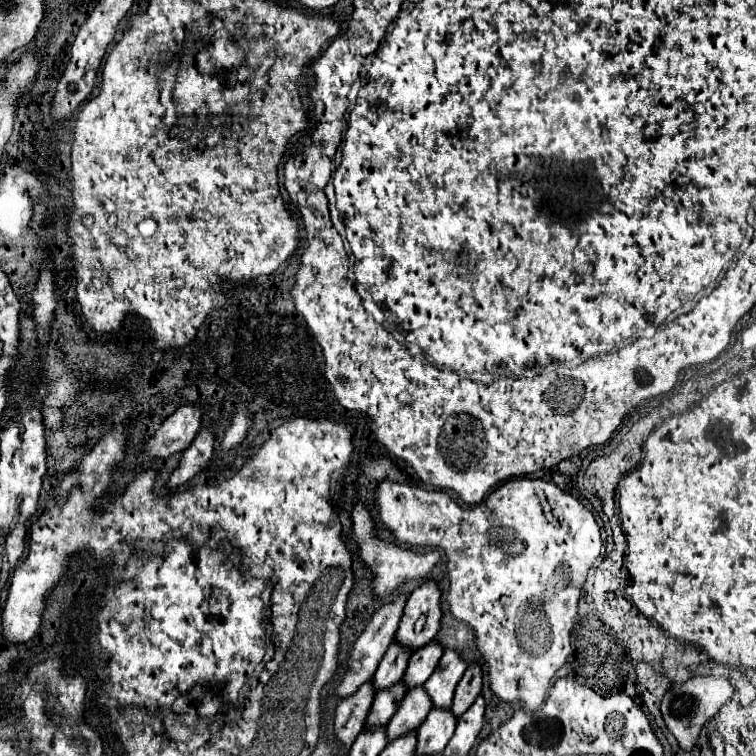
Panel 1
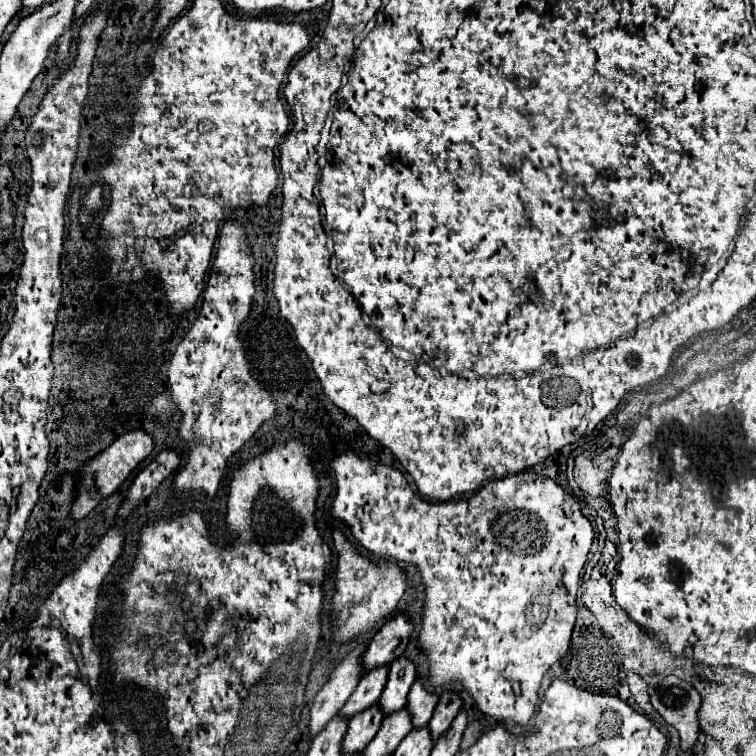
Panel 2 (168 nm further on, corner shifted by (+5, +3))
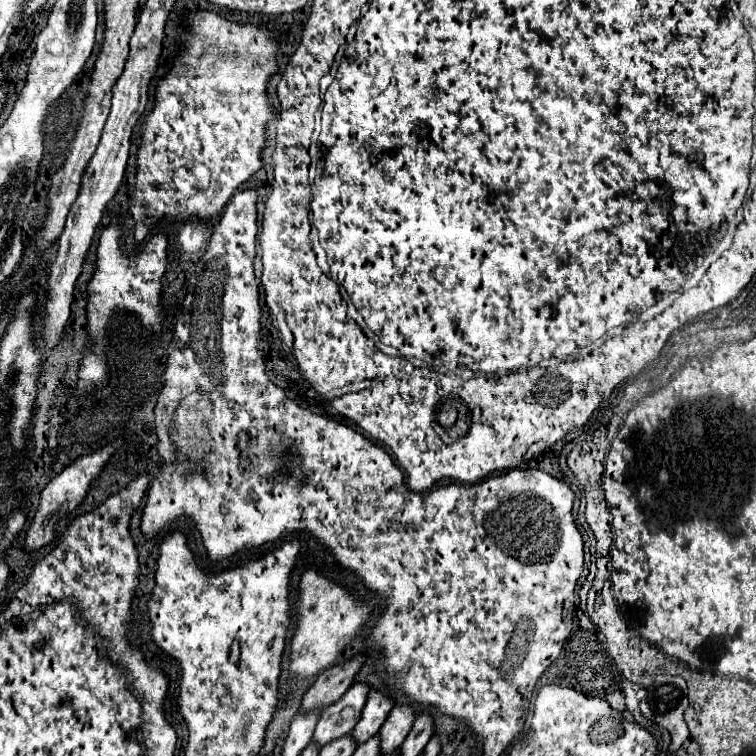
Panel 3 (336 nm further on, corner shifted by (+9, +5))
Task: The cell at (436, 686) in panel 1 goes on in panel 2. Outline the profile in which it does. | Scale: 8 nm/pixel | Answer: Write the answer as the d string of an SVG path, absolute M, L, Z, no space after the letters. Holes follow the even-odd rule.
M421 676L415 680L415 684L411 686L409 692L409 700L407 700L407 710L413 714L413 726L421 728L429 724L429 718L433 716L433 710L437 706L437 694L433 694L431 690L427 690L425 682L421 680Z

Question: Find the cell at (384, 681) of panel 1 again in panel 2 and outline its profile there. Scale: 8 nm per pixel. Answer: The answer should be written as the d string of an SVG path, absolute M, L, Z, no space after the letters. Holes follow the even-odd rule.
M379 666L379 668L369 670L369 674L365 674L359 680L359 686L355 688L355 692L349 698L349 702L341 708L339 714L351 718L353 714L363 712L365 708L377 704L377 700L383 694L385 682L387 682L387 672L389 672L389 666Z

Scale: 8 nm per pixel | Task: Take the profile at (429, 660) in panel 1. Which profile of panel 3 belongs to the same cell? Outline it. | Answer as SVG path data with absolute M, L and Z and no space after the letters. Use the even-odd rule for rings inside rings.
M379 690L369 692L361 720L357 722L357 726L351 732L351 738L357 742L357 746L365 744L369 738L377 736L381 724L385 722L385 716L391 712L391 708L393 708L393 702L383 692L379 692Z

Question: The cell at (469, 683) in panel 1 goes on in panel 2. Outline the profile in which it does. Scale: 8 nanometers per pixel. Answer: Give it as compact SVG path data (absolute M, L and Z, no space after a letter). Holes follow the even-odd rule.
M445 690L441 692L439 696L439 704L433 712L433 718L429 722L429 728L431 728L431 736L433 740L437 740L445 730L449 730L451 722L455 720L455 716L459 714L463 702L461 702L461 696L451 692L451 690Z

